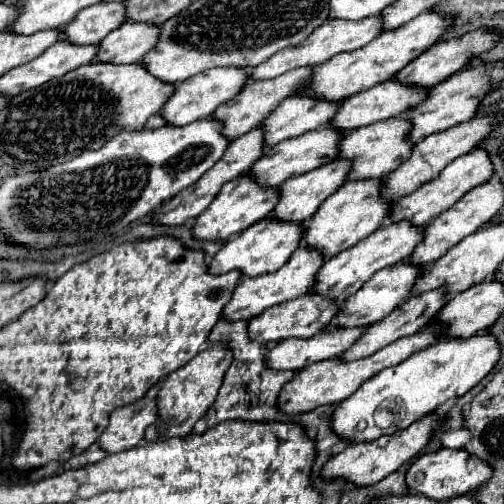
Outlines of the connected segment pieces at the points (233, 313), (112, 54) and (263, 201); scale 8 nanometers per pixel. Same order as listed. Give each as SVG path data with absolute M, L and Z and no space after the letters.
M297 247L293 251L291 259L281 269L267 273L267 275L253 277L253 279L249 279L249 277L241 279L241 283L233 291L231 301L223 307L221 317L225 321L241 321L241 319L247 321L273 305L279 305L279 303L285 303L289 299L297 299L297 297L309 293L315 283L315 271L319 271L323 263L325 263L325 259L321 259L321 255L317 255L317 251L309 251L307 247Z
M123 23L97 45L95 61L113 65L137 63L153 47L157 31L159 27L147 23Z
M247 175L237 177L229 183L225 183L225 187L221 187L221 191L213 199L213 203L195 219L191 233L199 241L227 241L231 235L237 235L237 233L245 231L247 227L251 227L253 223L265 219L269 215L269 211L273 211L273 203L277 203L277 189L271 189L271 187L261 189Z

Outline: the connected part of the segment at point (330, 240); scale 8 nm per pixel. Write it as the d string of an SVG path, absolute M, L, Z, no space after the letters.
M381 179L345 181L333 195L329 195L329 199L325 199L325 203L321 203L311 219L307 219L301 241L305 241L309 249L317 249L325 259L331 259L379 229L389 207L391 201L381 199Z

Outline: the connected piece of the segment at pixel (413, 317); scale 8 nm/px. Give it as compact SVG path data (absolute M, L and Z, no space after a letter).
M429 291L425 295L417 295L417 297L409 297L405 303L401 303L397 309L393 309L387 317L383 317L381 321L365 327L365 333L357 339L357 343L353 343L353 347L349 347L349 351L341 353L339 359L343 361L355 361L367 355L373 355L375 351L391 345L393 341L413 335L417 331L421 331L425 325L429 325L429 321L433 321L433 317L437 315L437 311L441 309L441 305L445 305L445 295L441 295L441 291Z

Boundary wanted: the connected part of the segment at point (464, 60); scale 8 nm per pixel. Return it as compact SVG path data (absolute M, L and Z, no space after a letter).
M475 29L459 39L449 39L449 41L439 41L435 43L433 47L429 47L427 51L423 51L417 59L413 59L407 67L403 67L401 71L395 73L395 79L401 83L401 85L407 85L407 87L419 87L419 89L429 89L437 83L441 83L443 79L447 79L449 75L461 71L463 67L469 65L469 59L471 55L481 55L483 51L489 51L495 43L497 43L499 35L493 33L493 31L487 31L487 29Z

